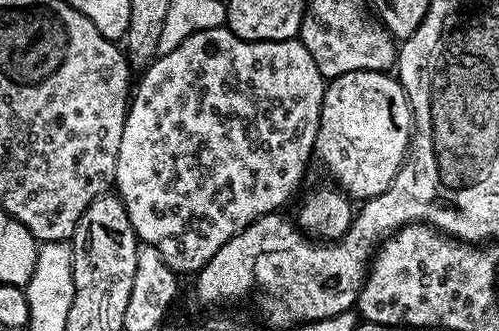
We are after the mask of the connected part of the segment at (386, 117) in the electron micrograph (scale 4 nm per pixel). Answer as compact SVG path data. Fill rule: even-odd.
M350 71L327 82L314 153L317 158L321 157L324 160L325 171L336 180L333 182L343 189L349 198L363 203L369 197L382 195L382 191L390 187L390 183L403 167L410 142L412 142L412 108L406 91L391 72Z

